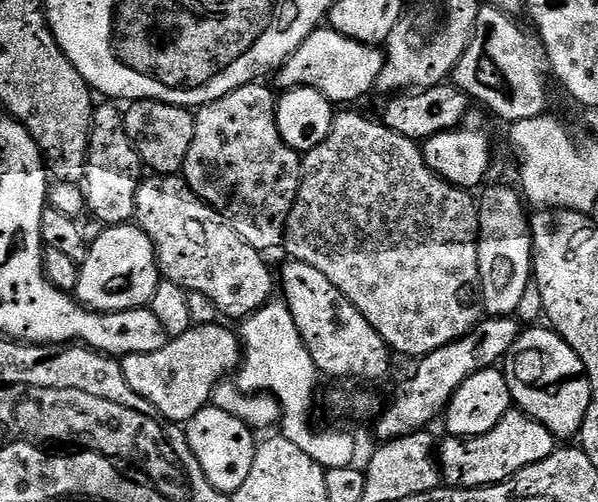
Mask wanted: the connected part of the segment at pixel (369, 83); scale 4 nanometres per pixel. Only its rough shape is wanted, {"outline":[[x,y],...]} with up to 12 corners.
{"outline":[[320,26],[277,70],[280,89],[335,106],[376,91],[384,53]]}

